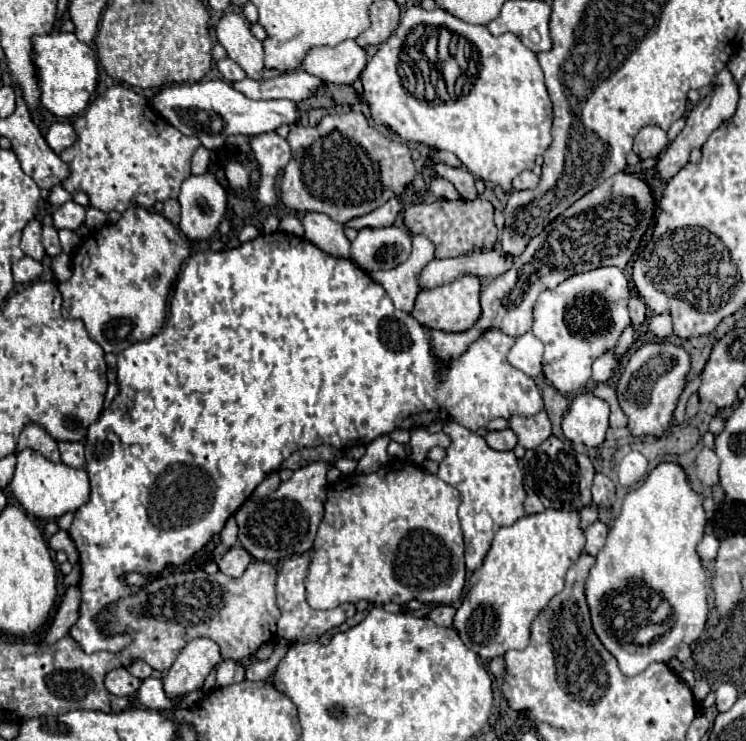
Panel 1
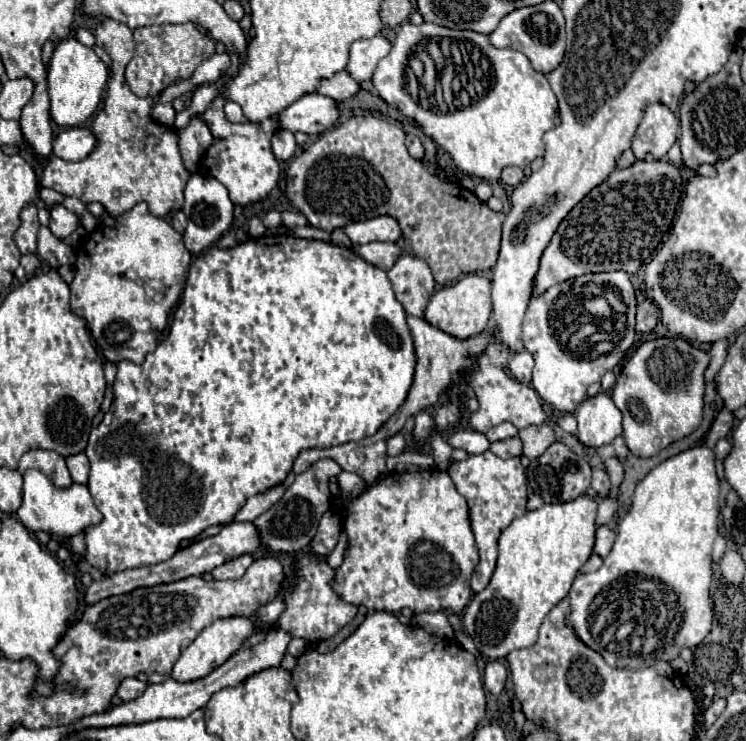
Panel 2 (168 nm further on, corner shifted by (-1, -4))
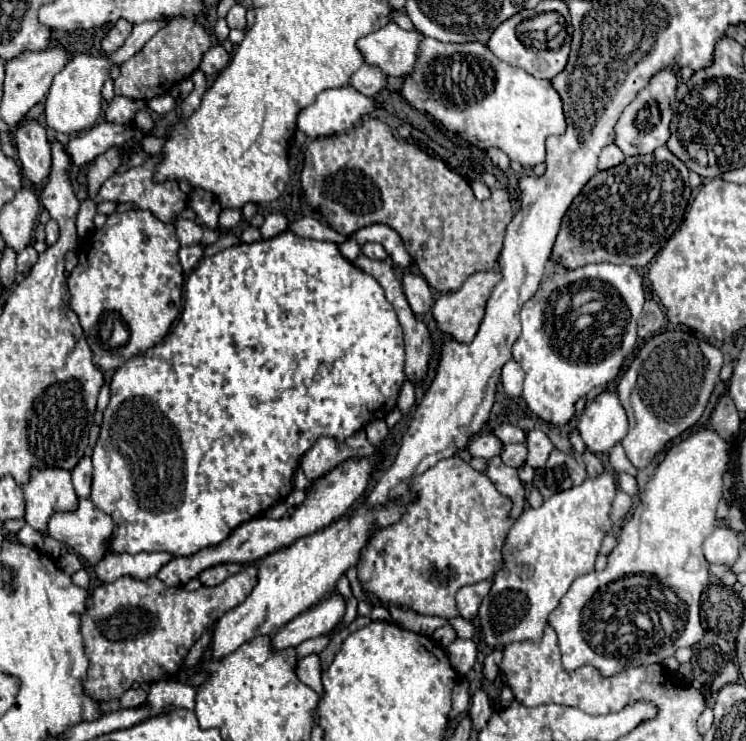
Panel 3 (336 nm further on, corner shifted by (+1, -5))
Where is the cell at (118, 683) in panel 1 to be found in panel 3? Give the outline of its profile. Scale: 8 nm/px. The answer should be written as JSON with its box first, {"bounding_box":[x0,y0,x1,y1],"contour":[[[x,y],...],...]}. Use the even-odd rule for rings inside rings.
{"bounding_box":[121,689,147,709],"contour":[[[129,689],[121,695],[121,707],[123,709],[131,709],[131,707],[139,707],[145,701],[147,693],[143,689]]]}

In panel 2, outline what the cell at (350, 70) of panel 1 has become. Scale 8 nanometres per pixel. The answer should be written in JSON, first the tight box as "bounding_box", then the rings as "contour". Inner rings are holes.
{"bounding_box":[345,34,391,82],"contour":[[[377,34],[375,38],[369,38],[369,40],[357,40],[351,44],[351,56],[349,56],[349,64],[345,70],[357,82],[369,80],[379,60],[387,56],[389,50],[391,50],[391,42],[383,34]]]}

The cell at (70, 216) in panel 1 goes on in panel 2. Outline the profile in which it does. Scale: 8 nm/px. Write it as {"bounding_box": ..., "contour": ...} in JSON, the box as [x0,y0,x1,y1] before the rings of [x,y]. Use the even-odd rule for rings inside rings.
{"bounding_box":[49,206,77,238],"contour":[[[53,206],[51,208],[51,222],[49,222],[49,230],[57,236],[57,238],[67,238],[71,232],[75,232],[77,228],[77,216],[73,212],[69,212],[63,206]]]}

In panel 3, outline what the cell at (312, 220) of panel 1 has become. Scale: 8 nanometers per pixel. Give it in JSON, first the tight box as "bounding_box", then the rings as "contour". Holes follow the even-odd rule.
{"bounding_box":[261,213,287,239],"contour":[[[271,213],[265,223],[261,225],[261,235],[263,239],[271,239],[287,229],[287,217],[283,213]]]}

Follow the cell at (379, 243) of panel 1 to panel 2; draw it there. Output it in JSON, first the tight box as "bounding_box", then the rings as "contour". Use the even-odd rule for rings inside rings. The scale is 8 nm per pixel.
{"bounding_box":[353,242,401,270],"contour":[[[369,242],[369,244],[363,244],[363,246],[355,246],[353,250],[361,258],[365,258],[369,264],[373,264],[381,270],[389,270],[401,254],[399,246],[393,244],[393,242]]]}

